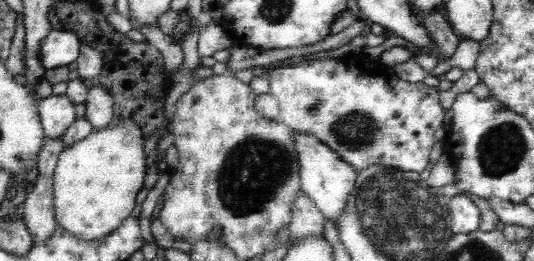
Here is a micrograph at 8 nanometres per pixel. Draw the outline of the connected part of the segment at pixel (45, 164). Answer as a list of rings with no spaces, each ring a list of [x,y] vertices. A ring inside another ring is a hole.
[[[63,137],[49,139],[37,157],[33,189],[22,205],[22,216],[33,243],[46,242],[57,226],[53,206],[53,175],[59,155],[66,149]]]

